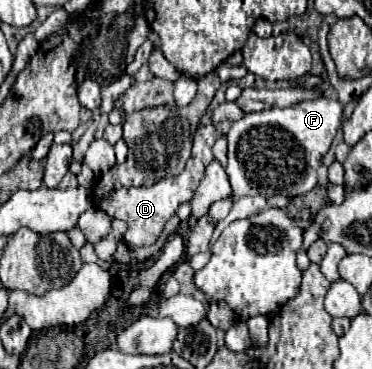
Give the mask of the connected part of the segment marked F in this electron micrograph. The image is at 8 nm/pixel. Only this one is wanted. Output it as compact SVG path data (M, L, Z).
M334 98L302 100L288 108L274 108L262 112L250 112L244 118L232 122L228 130L228 166L232 194L220 202L214 202L208 216L218 222L226 218L232 204L242 196L298 196L310 192L318 180L316 170L322 164L322 156L328 152L332 138L342 124L342 102Z

